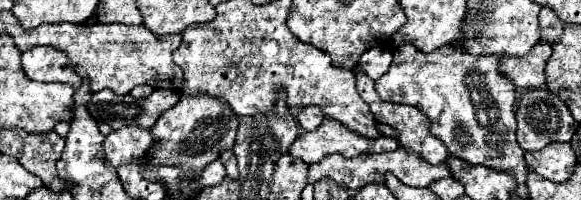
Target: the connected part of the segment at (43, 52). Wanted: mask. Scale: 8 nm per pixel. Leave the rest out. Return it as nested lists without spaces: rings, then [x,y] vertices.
[[[35,46],[21,56],[23,70],[37,82],[65,82],[79,88],[81,76],[71,66],[69,56],[55,46]]]

